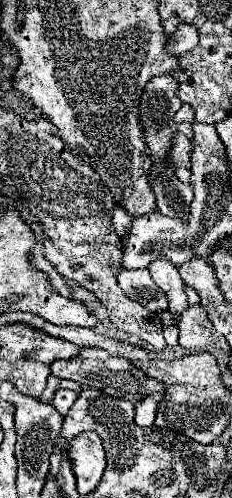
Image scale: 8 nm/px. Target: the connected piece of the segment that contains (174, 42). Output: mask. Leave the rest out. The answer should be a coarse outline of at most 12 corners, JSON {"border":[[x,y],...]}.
{"border":[[179,23],[167,39],[169,55],[183,55],[199,43],[197,27]]}

